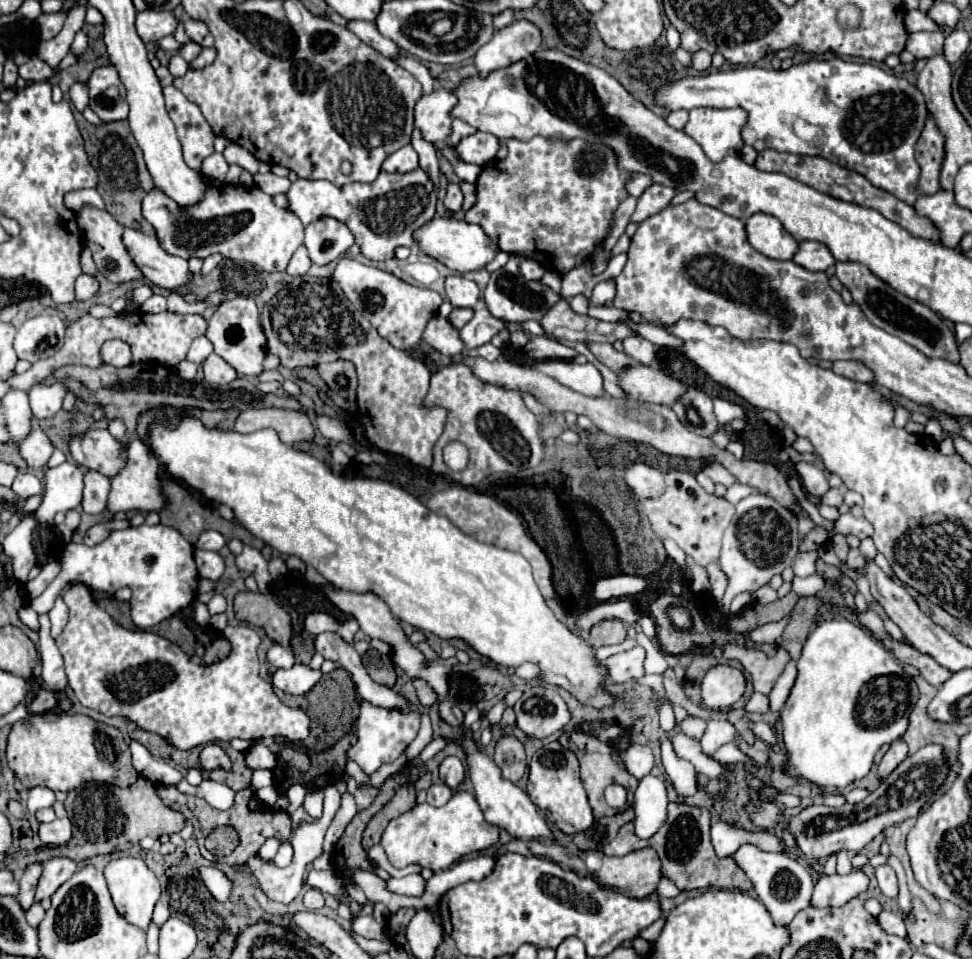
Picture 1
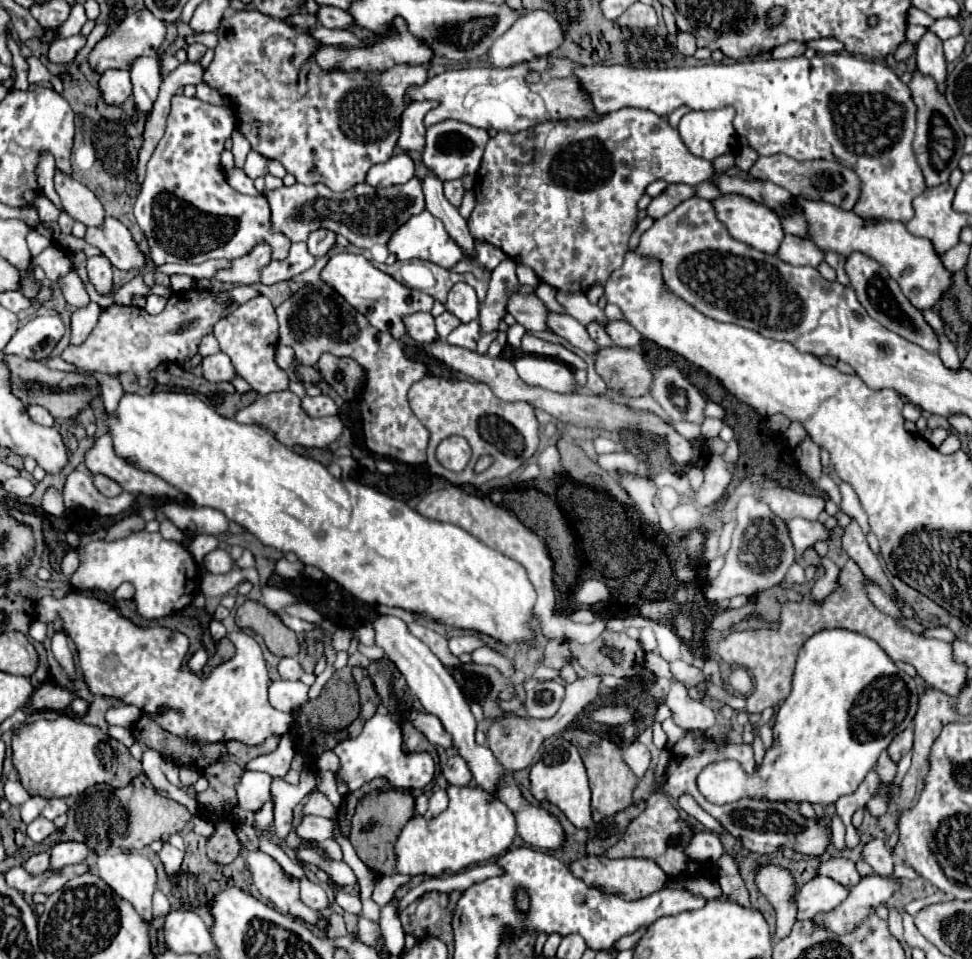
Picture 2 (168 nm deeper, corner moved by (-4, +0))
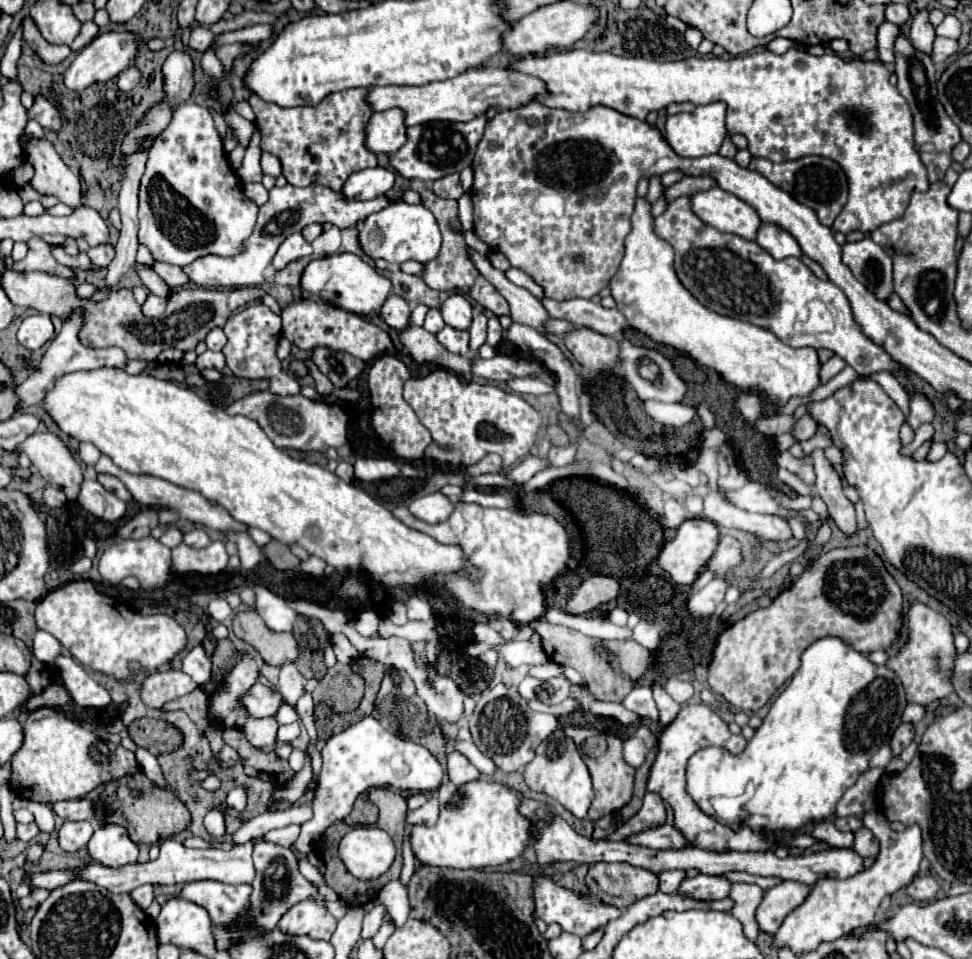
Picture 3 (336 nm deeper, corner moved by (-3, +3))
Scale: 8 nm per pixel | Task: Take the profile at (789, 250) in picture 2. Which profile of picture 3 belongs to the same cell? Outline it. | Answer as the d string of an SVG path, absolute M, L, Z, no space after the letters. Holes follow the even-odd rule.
M770 222L760 224L754 242L758 242L758 246L762 246L774 260L782 260L788 256L796 256L796 258L802 256L802 250L794 240L794 236L790 236L786 230Z

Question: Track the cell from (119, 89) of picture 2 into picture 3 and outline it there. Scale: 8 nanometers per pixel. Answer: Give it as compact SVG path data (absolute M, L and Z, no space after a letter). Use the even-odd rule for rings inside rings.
M128 66L118 76L118 88L124 90L124 92L128 92L128 90L132 90L140 82L140 78L142 78L142 72L138 70L138 66Z

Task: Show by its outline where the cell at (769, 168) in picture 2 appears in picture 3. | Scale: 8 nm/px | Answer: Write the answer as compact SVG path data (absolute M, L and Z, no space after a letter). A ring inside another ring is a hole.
M804 156L804 158L792 160L792 162L780 162L780 164L770 162L766 158L752 158L748 168L762 174L764 178L768 178L776 188L788 192L800 204L812 208L824 226L832 226L834 218L840 214L840 210L846 204L846 198L848 198L846 176L844 176L842 168L828 158Z

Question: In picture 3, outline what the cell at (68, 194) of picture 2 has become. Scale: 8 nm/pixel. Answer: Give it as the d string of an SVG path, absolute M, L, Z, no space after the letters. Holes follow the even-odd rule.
M22 134L20 138L26 160L34 166L32 186L38 194L56 196L70 208L82 206L80 180L78 176L60 160L52 142L48 138L30 138Z

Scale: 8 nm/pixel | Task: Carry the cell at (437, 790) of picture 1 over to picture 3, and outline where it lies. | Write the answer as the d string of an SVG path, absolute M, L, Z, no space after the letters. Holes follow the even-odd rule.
M430 798L422 808L414 810L414 812L408 812L408 816L406 816L406 822L410 826L414 826L414 824L434 826L436 820L438 820L438 800L436 798Z

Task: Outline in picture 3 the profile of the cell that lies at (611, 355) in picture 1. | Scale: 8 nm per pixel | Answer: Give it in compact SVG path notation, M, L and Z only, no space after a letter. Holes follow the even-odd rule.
M468 250L476 268L480 270L480 274L490 280L496 290L508 300L510 304L510 318L512 322L520 322L520 324L526 324L526 326L532 326L532 328L542 328L542 324L550 318L544 310L544 306L540 304L538 298L534 298L526 288L520 288L512 282L506 280L504 272L502 270L496 270L488 258L476 254L474 250Z

